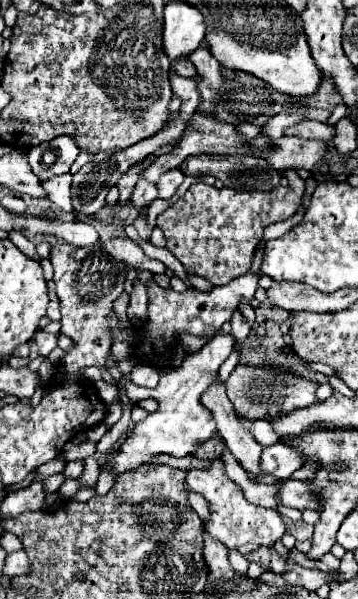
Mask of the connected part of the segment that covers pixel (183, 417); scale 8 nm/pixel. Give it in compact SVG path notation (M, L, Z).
M219 332L199 352L187 354L179 368L163 374L157 388L149 390L149 388L135 386L133 382L125 384L125 394L131 400L138 396L151 396L159 402L159 410L155 414L149 414L145 422L135 424L131 436L121 446L121 454L113 462L115 476L149 464L151 456L161 452L171 456L193 454L199 442L205 442L211 438L211 434L215 432L215 420L213 420L213 414L201 404L201 394L211 386L213 378L219 372L219 366L233 352L233 346L235 346L235 338L231 338L227 332Z

